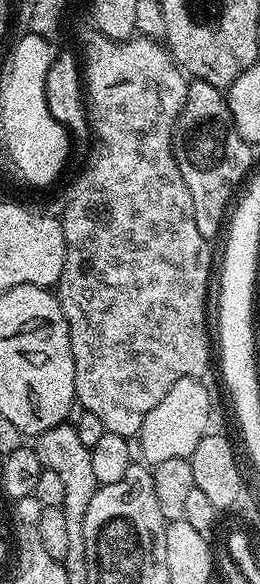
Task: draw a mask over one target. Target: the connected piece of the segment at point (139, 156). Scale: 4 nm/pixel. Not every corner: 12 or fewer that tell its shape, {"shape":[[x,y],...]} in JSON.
{"shape":[[82,34],[61,207],[74,397],[133,439],[203,377],[211,243],[174,159],[187,75]]}

